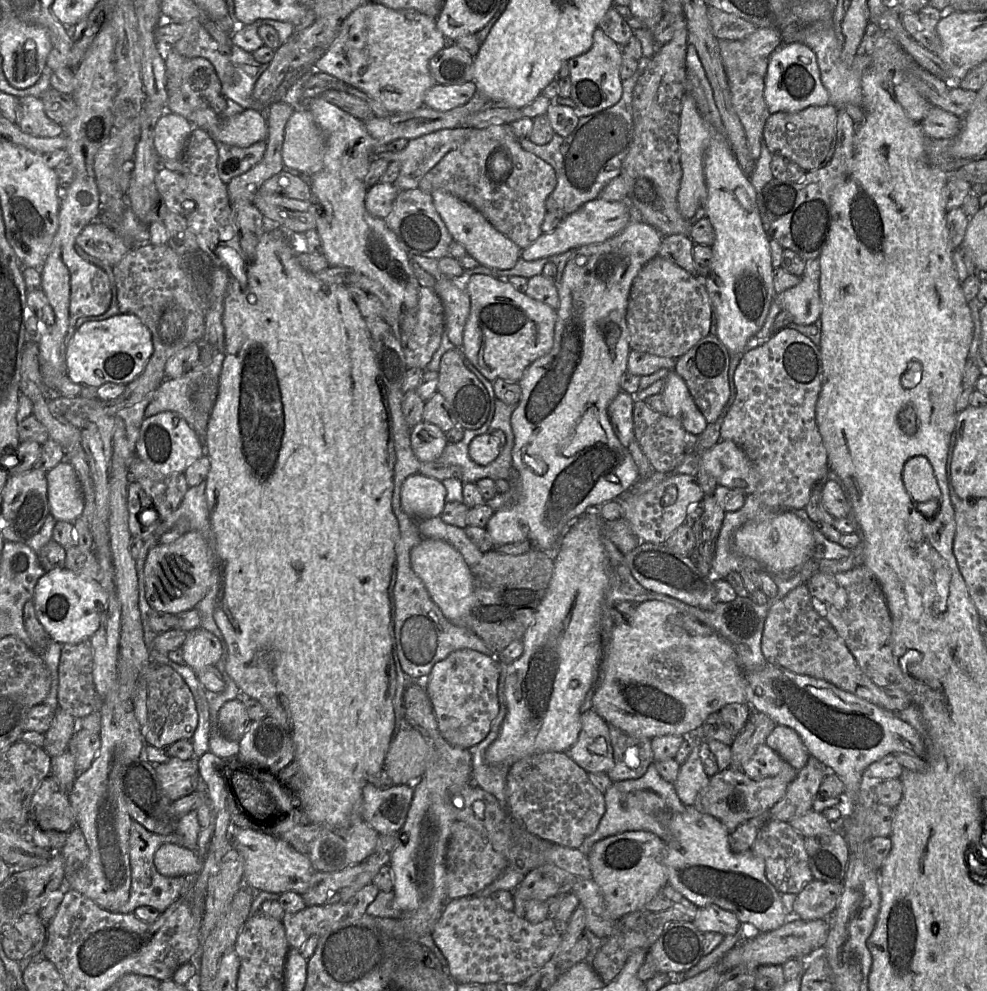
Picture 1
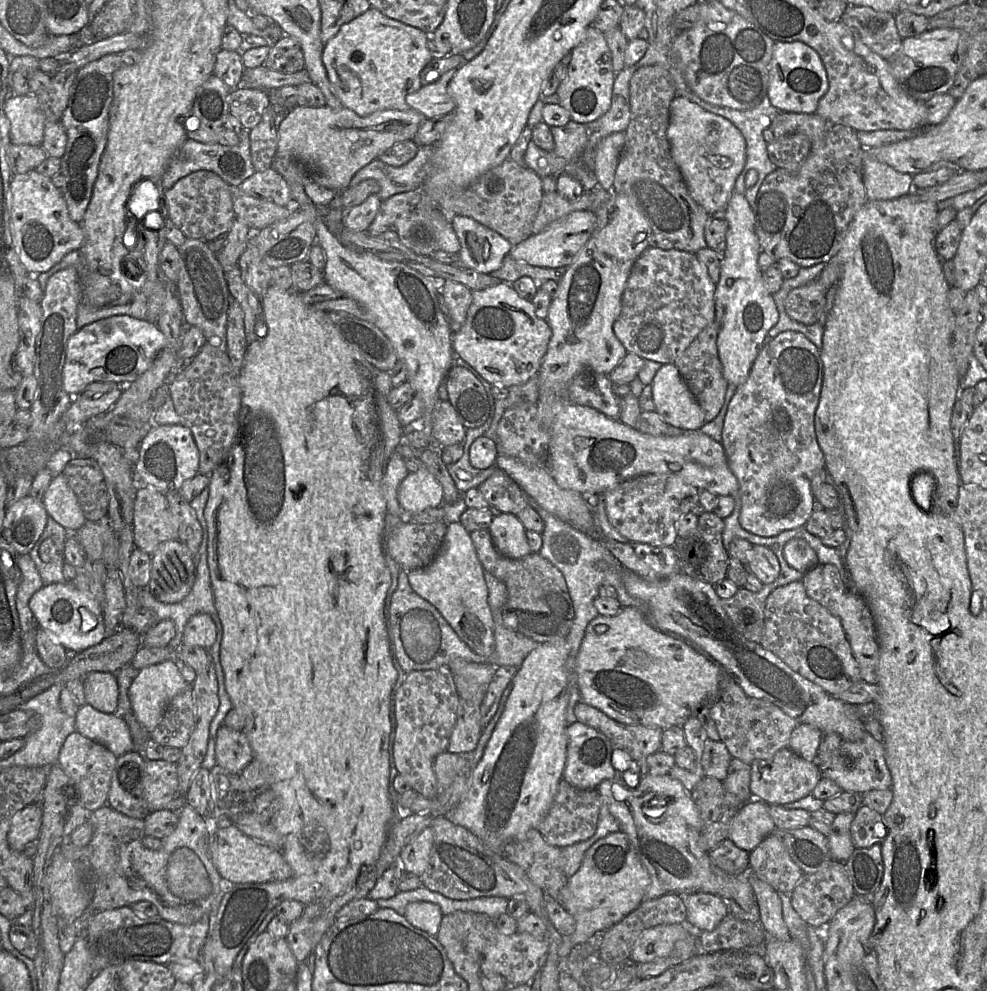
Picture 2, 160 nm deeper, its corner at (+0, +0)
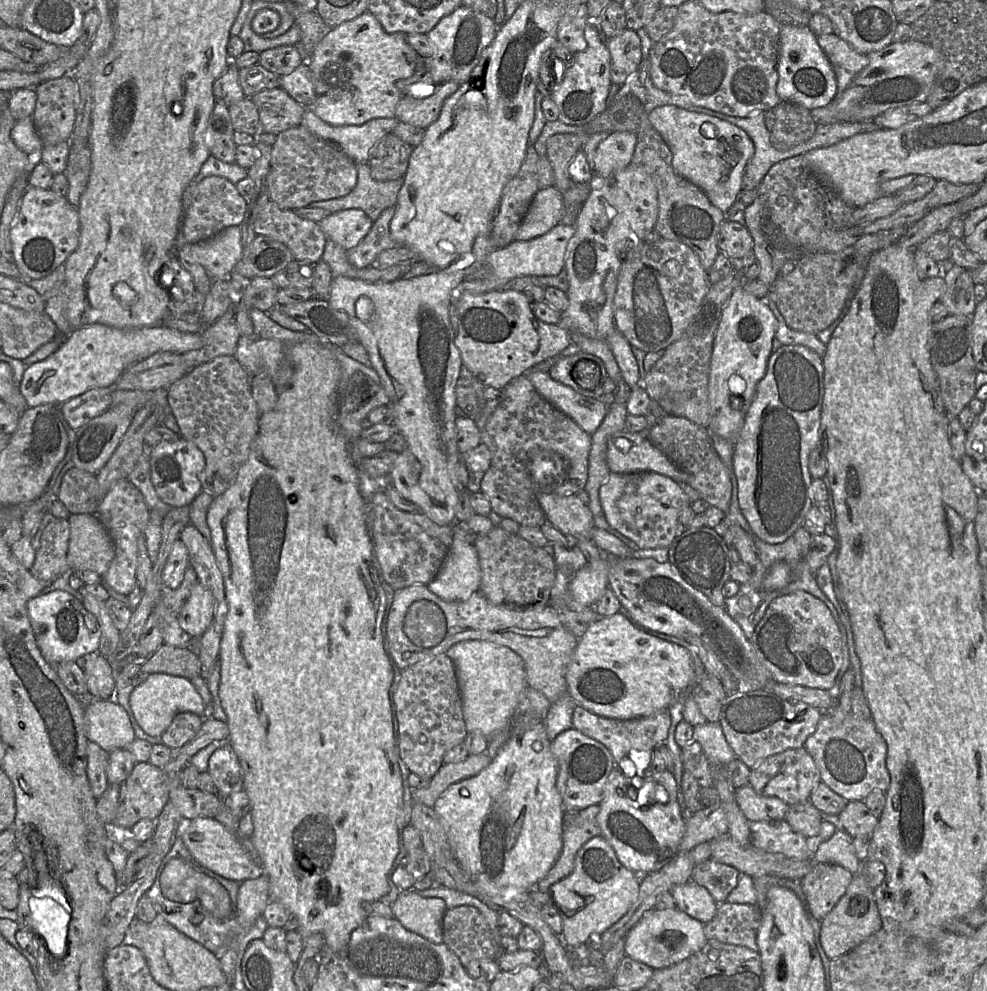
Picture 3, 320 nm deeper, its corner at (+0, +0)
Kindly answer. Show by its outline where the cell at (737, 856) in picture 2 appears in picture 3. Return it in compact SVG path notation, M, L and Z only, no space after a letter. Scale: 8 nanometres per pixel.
M710 858L694 867L691 879L721 904L726 902L729 893L737 886L739 874L736 868Z

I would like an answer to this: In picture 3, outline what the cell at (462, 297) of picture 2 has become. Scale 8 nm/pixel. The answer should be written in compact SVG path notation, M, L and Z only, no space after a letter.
M558 224L544 235L527 241L515 240L504 248L493 250L486 259L486 263L492 268L492 274L479 280L464 280L460 284L460 292L484 294L500 290L507 281L513 278L526 275L558 275L564 269L567 246L574 233L574 225Z

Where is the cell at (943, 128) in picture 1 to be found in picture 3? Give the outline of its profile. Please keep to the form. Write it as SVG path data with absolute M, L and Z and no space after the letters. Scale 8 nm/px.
M835 33L818 35L817 41L834 69L837 91L841 93L850 86L855 76L868 65L869 58L866 54L856 51Z

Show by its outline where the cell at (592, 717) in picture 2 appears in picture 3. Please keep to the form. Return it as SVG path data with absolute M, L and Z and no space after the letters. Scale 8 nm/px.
M575 705L572 716L573 728L582 734L602 743L613 756L615 767L622 766L622 774L634 777L636 773L635 765L628 758L630 750L638 750L640 753L650 754L651 762L655 748L665 743L671 725L669 708L660 710L648 717L633 720L616 720L598 716L587 709Z

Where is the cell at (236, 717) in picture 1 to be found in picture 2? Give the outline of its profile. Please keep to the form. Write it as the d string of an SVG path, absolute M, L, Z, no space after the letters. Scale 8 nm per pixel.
M221 725L215 736L216 764L232 774L241 774L252 761L253 753L242 730Z

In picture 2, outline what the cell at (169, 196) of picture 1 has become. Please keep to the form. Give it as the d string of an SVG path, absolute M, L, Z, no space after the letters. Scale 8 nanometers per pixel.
M200 170L179 181L165 193L169 217L186 236L212 242L225 237L236 217L230 186L216 173Z

